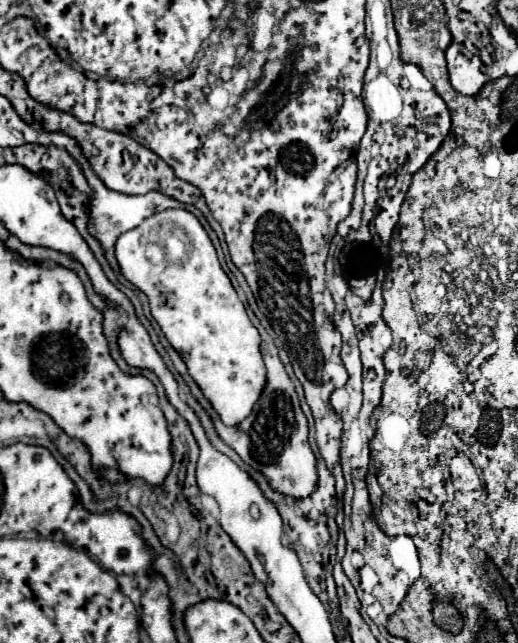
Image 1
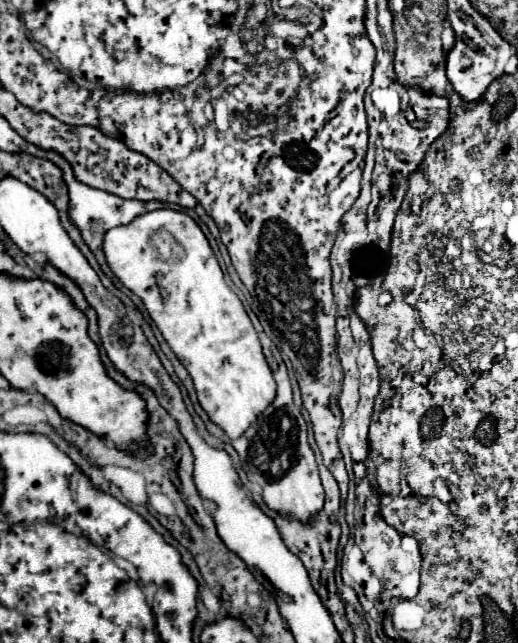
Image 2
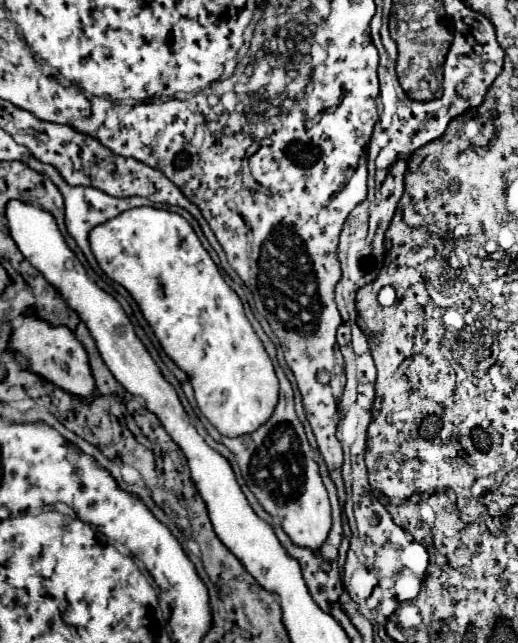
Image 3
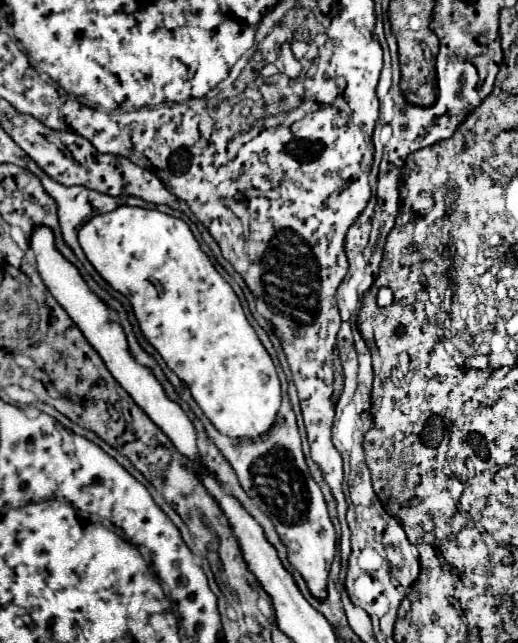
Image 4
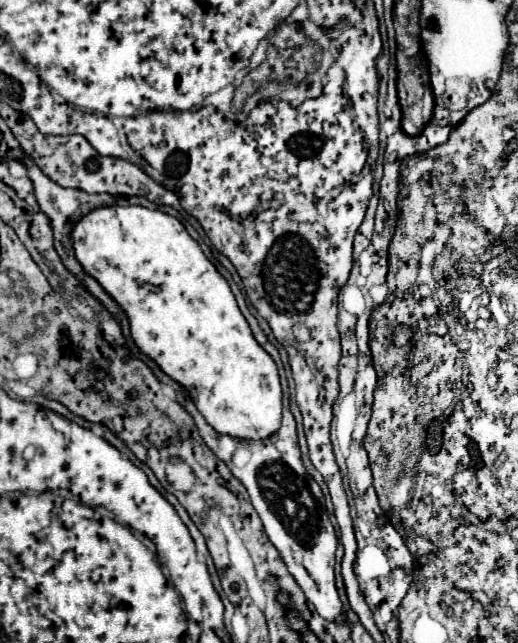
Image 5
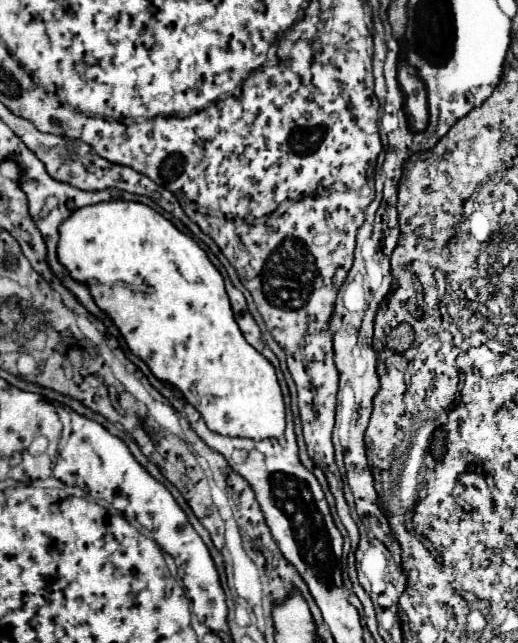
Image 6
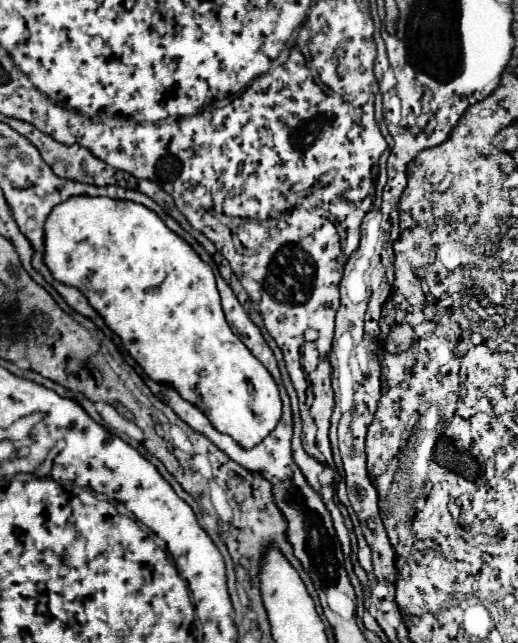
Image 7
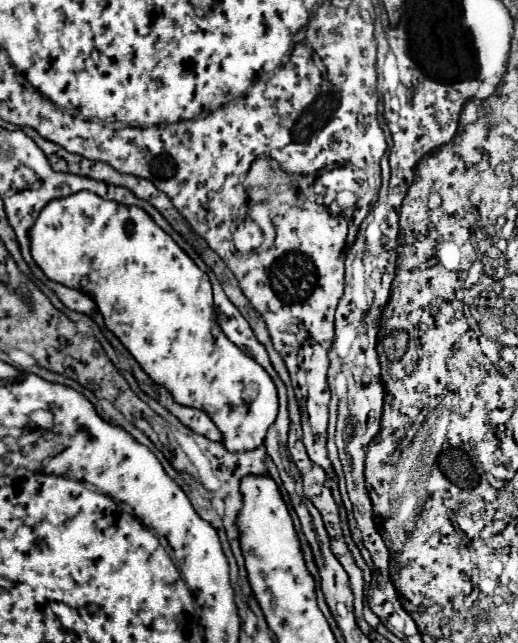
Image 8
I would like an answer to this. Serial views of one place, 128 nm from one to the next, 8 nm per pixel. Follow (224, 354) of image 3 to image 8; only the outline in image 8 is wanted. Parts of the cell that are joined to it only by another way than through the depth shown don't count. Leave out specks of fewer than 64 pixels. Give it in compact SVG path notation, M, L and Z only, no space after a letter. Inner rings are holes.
M82 190L82 192L76 192L72 196L66 196L66 198L58 198L58 200L52 200L44 206L44 210L40 212L36 224L32 226L32 258L34 262L42 268L42 272L54 280L54 282L60 282L68 288L78 288L82 290L84 294L92 296L92 300L96 302L100 314L104 316L106 320L106 328L118 336L118 340L130 350L130 354L136 358L136 362L142 366L142 370L160 386L168 388L174 396L174 400L178 404L184 404L184 406L192 406L192 408L200 408L204 410L212 422L218 426L218 430L224 434L224 446L230 450L230 452L244 452L244 450L254 450L258 448L262 442L264 442L264 436L268 432L268 428L274 424L276 420L276 414L278 414L278 394L276 394L276 386L272 382L272 378L268 376L268 372L254 360L250 358L248 354L244 354L234 342L230 342L226 338L226 334L222 332L220 324L216 322L216 310L214 310L214 298L212 298L212 284L208 280L208 274L202 272L196 262L172 240L170 234L166 234L150 216L148 212L144 212L142 208L138 206L124 206L124 204L118 204L114 200L104 200L100 198L98 194L94 192L88 192L88 190Z

